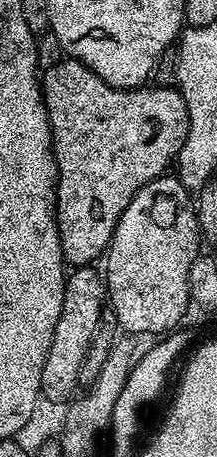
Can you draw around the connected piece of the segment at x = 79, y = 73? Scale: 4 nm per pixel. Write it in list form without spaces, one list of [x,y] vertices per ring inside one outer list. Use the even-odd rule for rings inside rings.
[[[64,57],[62,61],[55,62],[48,70],[46,67],[42,71],[41,85],[43,88],[43,103],[47,109],[47,123],[51,126],[51,143],[55,149],[55,159],[59,169],[59,183],[55,189],[55,219],[59,225],[59,243],[63,249],[64,263],[68,267],[74,268],[92,265],[96,261],[94,258],[102,259],[106,255],[107,248],[111,245],[113,232],[117,228],[125,208],[129,208],[133,196],[137,196],[137,192],[141,188],[145,188],[145,184],[164,177],[170,171],[167,170],[170,166],[172,169],[173,163],[178,159],[181,152],[181,144],[185,144],[187,139],[189,112],[185,108],[185,100],[174,85],[151,86],[152,84],[144,84],[134,90],[118,90],[116,86],[105,84],[105,80],[101,80],[101,76],[94,74],[88,66],[81,64],[76,58]]]

